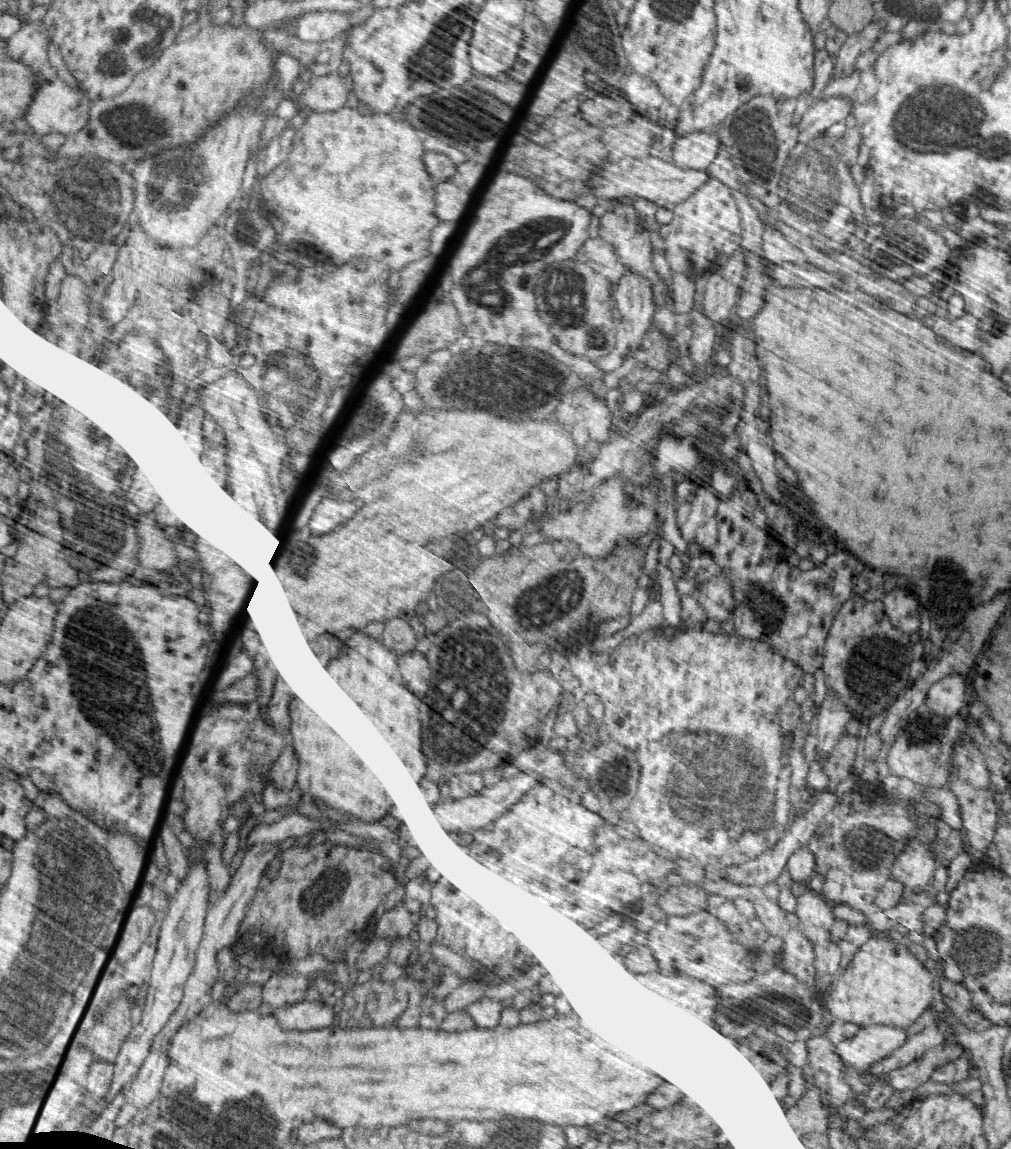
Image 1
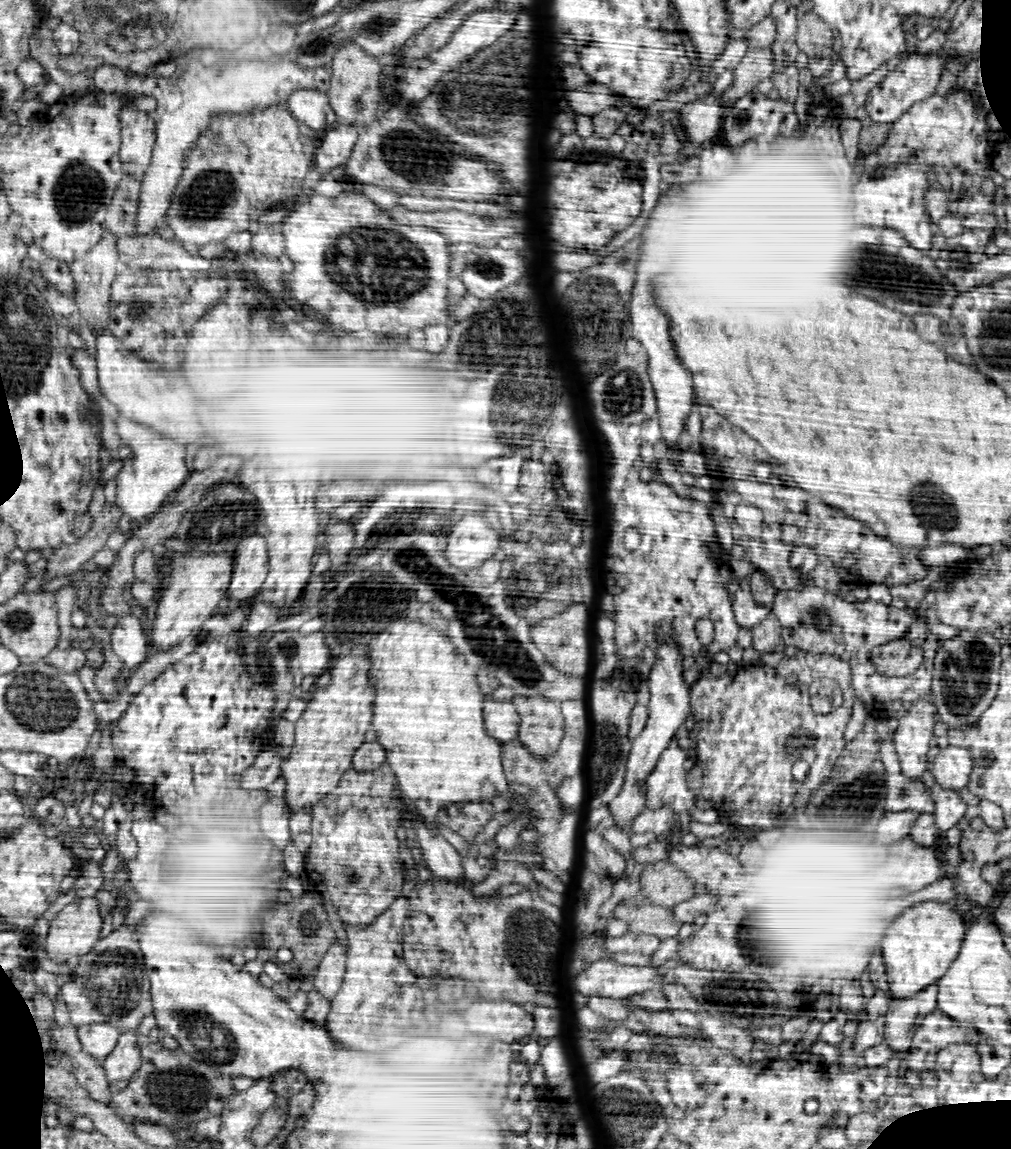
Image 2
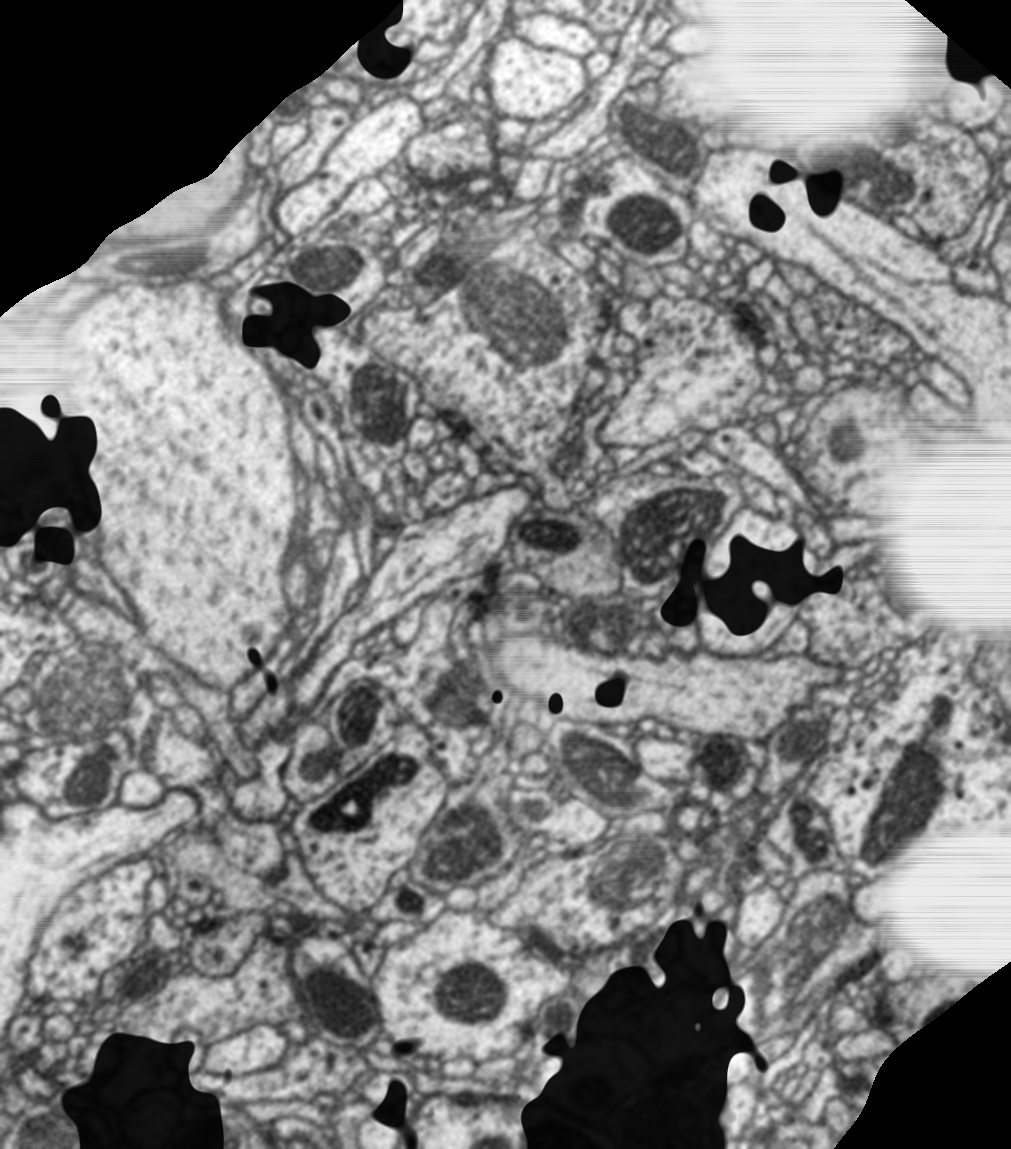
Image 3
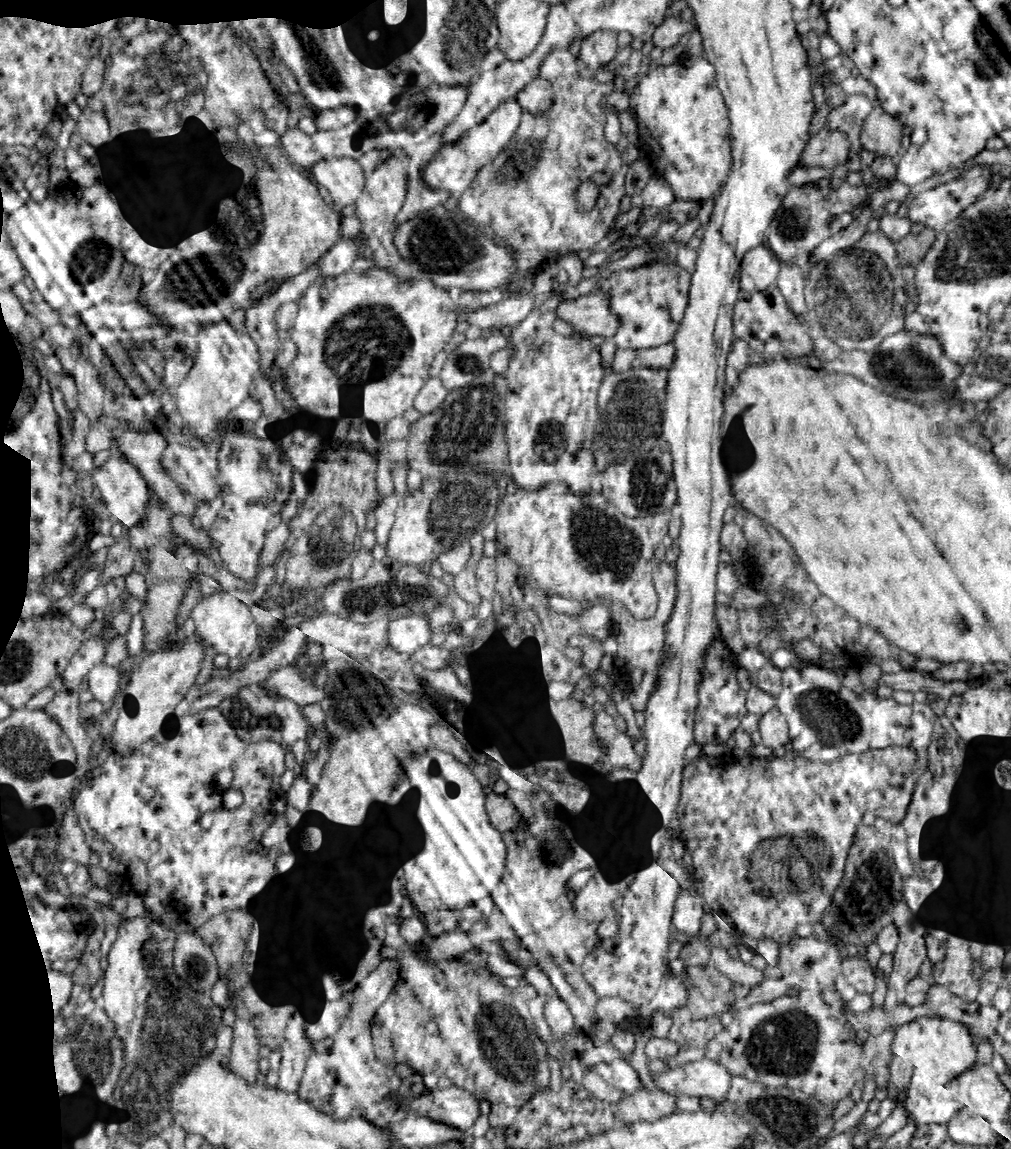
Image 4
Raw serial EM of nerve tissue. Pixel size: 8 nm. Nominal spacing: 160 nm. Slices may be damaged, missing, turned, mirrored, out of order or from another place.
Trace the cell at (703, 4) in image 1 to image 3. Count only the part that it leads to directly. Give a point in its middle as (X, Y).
(101, 921)

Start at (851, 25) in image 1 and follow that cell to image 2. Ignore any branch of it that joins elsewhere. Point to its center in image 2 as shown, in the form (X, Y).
(815, 36)

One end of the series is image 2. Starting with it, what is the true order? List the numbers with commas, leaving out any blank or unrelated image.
2, 4, 3, 1

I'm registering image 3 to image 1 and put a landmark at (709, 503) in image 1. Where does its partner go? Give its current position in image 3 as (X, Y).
(370, 505)

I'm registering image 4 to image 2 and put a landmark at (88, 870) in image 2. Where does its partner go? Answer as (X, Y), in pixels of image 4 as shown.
(62, 932)

